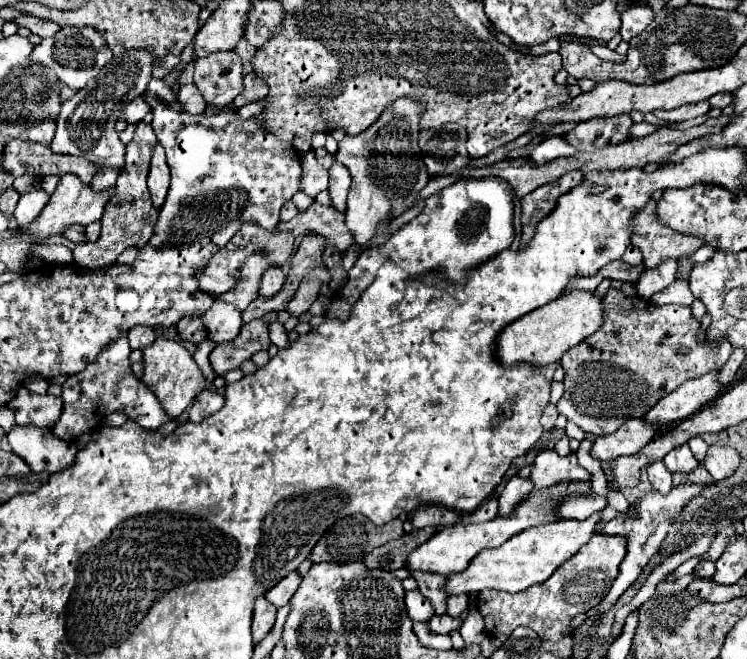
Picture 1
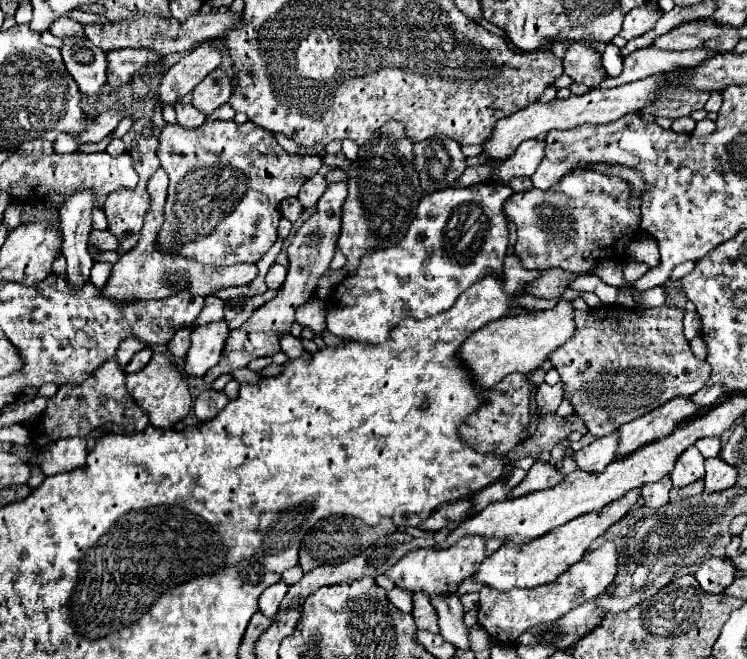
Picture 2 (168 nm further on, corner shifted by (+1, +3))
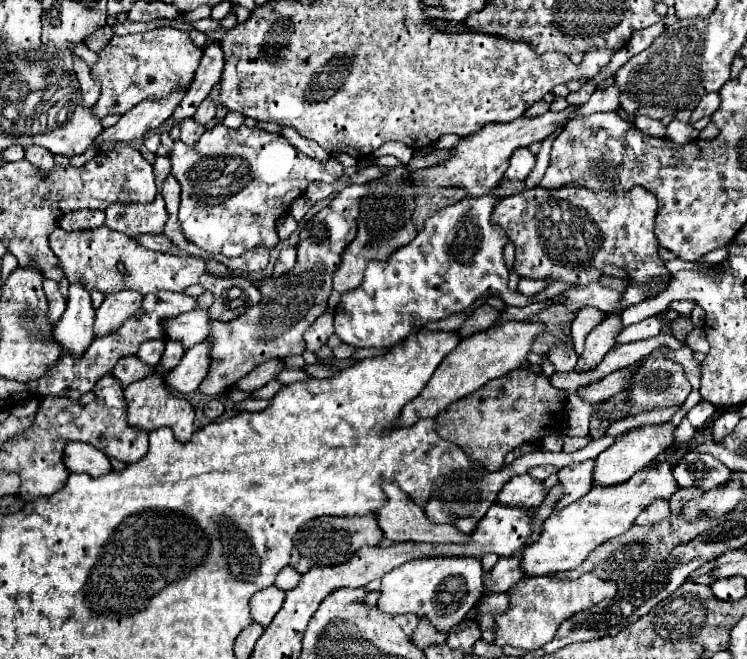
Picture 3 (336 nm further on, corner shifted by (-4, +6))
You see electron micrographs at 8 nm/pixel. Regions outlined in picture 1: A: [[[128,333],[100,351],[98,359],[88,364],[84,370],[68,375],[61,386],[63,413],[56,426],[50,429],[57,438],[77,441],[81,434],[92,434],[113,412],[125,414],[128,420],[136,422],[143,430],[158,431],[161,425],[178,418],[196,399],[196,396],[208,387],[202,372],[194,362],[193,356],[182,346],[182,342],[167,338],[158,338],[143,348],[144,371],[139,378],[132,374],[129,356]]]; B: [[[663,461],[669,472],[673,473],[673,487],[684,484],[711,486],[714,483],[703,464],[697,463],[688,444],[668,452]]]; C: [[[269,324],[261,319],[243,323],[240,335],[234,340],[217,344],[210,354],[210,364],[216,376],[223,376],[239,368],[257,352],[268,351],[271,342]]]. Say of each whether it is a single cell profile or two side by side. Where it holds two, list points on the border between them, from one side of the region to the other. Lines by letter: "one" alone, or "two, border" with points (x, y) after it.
A: two, border (138, 379), (152, 392), (170, 419)
B: two, border (701, 465), (688, 473), (673, 473)
C: one

